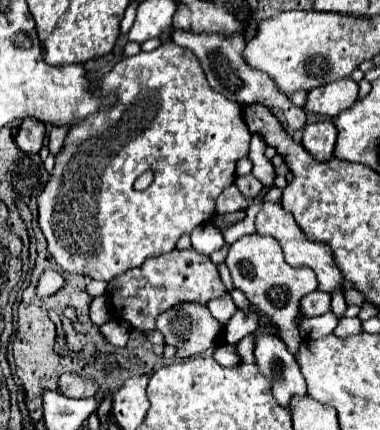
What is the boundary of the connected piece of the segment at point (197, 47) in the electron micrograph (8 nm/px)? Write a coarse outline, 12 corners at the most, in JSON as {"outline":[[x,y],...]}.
{"outline":[[175,30],[215,92],[237,104],[285,114],[289,128],[307,124],[305,110],[243,58],[241,36]]}

